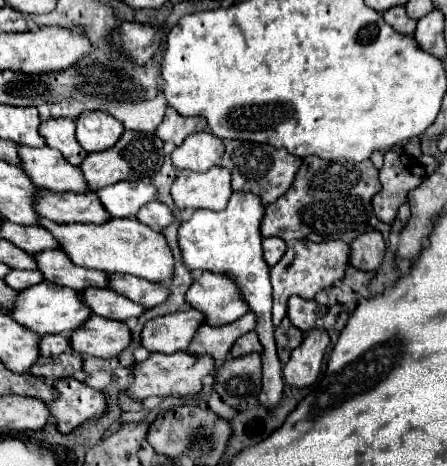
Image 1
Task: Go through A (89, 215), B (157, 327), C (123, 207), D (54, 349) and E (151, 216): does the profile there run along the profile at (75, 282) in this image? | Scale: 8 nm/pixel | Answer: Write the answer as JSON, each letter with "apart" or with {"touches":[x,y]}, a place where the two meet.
{"A":"apart","B":"apart","C":"apart","D":"apart","E":"apart"}

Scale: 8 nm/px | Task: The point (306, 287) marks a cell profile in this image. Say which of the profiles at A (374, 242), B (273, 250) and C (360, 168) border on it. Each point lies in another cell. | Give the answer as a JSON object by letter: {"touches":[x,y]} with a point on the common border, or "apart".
{"A":{"touches":[348,255]},"B":{"touches":[281,257]},"C":{"touches":[337,240]}}

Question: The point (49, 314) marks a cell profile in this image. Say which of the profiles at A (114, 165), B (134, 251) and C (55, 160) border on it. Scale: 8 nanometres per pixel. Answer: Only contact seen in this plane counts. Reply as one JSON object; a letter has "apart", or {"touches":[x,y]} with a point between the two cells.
{"A":"apart","B":"apart","C":"apart"}

